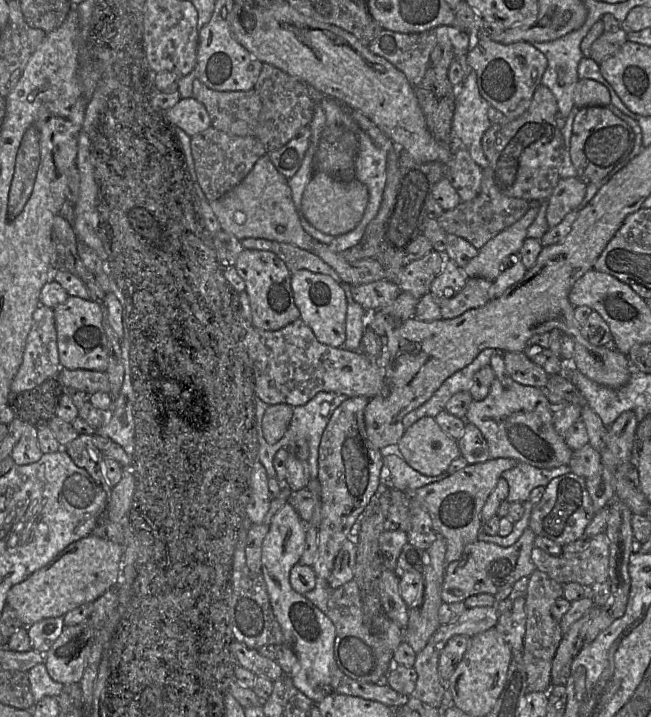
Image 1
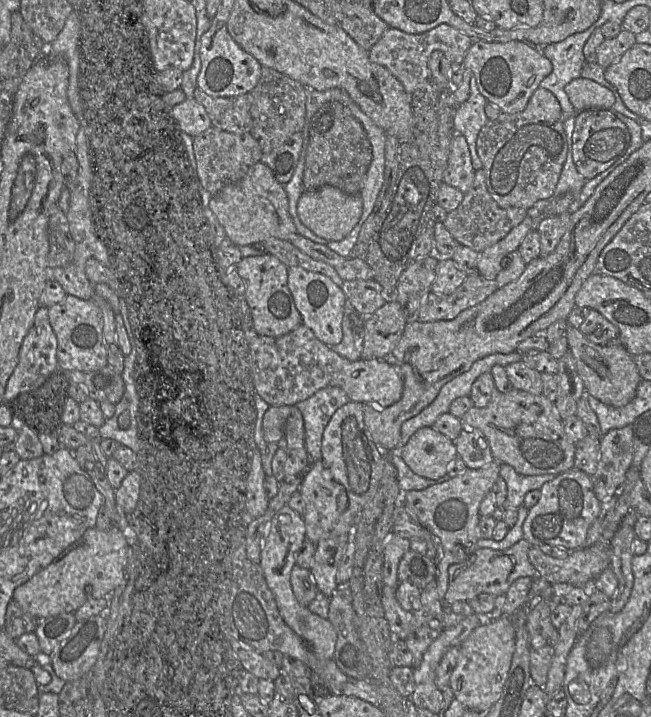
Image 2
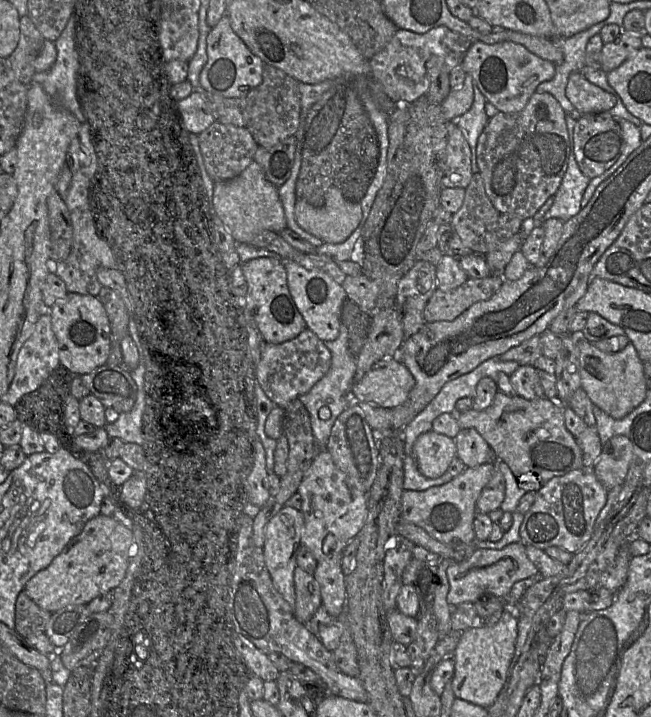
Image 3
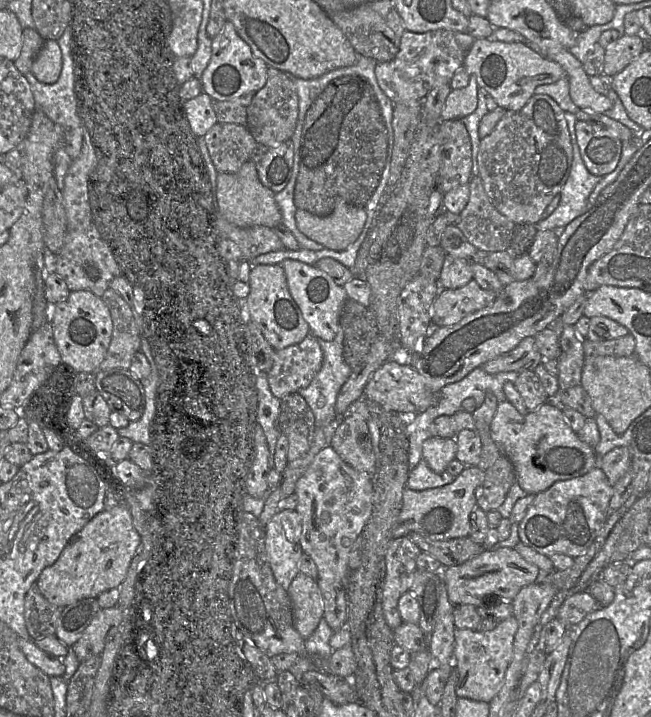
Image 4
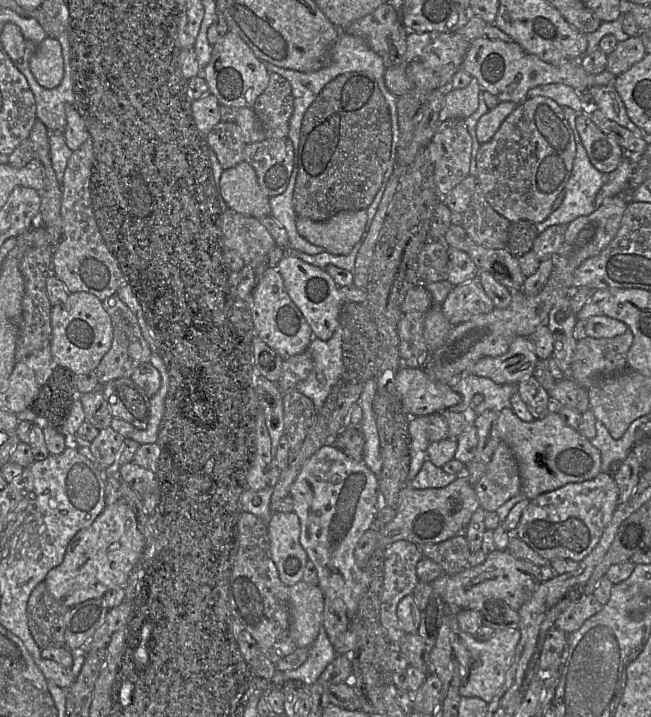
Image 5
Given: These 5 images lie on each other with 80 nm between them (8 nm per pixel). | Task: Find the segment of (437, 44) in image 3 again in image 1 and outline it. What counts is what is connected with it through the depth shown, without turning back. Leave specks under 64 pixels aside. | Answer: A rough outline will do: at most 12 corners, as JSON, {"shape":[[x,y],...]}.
{"shape":[[441,25],[420,33],[383,29],[367,48],[401,71],[412,86],[430,54],[449,44],[466,55],[474,36]]}

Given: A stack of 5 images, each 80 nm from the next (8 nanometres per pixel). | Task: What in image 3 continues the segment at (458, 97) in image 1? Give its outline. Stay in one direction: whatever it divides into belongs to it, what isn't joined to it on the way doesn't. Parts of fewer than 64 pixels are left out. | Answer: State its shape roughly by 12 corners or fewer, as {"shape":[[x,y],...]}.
{"shape":[[474,82],[470,109],[455,119],[475,153],[478,137],[489,118],[486,99]]}

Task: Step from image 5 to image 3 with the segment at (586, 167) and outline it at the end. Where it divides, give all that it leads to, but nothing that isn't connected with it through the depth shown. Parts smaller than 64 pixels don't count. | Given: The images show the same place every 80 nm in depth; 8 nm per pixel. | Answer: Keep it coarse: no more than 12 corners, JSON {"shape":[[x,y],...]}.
{"shape":[[566,115],[570,137],[568,167],[543,220],[566,222],[582,209],[591,179],[573,152],[577,120]]}

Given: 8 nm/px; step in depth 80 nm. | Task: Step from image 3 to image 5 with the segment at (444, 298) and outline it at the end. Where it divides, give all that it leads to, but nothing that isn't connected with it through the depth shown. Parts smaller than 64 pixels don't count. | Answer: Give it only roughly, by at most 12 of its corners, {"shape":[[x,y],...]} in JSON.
{"shape":[[480,280],[454,286],[441,305],[454,326],[495,309]]}

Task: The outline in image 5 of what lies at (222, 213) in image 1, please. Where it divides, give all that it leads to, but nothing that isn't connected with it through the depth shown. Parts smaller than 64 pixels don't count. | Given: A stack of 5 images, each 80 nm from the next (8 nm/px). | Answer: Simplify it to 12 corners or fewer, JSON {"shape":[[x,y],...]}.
{"shape":[[245,161],[222,171],[227,207],[256,219],[271,216],[269,197]]}

